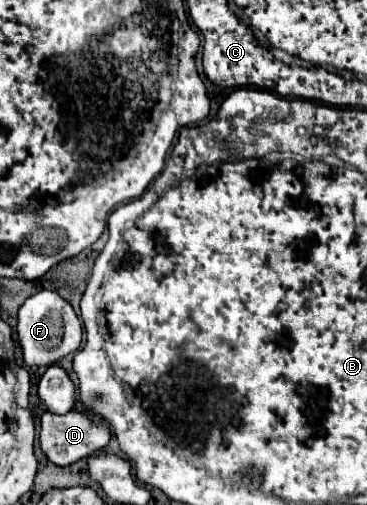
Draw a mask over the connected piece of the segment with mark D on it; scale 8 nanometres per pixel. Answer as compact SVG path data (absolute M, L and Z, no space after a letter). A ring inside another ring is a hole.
M71 410L63 416L45 412L41 416L41 432L39 432L41 450L57 466L71 466L71 464L79 462L81 458L89 458L89 456L101 452L109 444L109 438L111 438L109 426L105 422L93 422L93 418L87 416L85 412Z

